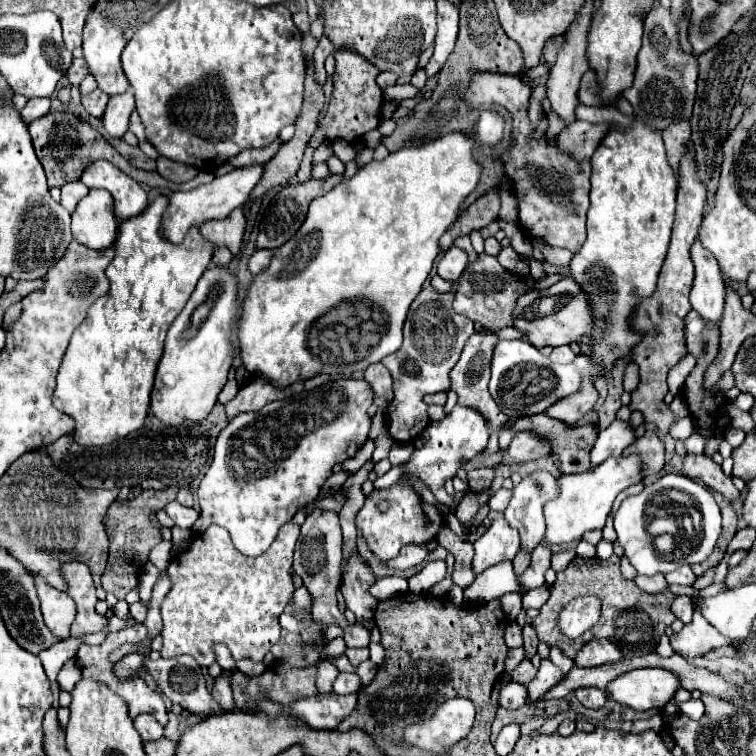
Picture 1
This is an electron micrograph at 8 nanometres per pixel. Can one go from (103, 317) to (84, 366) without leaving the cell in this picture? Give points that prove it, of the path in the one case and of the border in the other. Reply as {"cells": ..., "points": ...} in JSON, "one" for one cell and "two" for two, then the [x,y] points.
{"cells":"one","points":[[90,342]]}

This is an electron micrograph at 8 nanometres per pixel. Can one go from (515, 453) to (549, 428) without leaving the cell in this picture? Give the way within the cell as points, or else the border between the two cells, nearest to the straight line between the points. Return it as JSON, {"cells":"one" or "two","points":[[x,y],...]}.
{"cells":"two","points":[[514,432],[530,430],[536,431],[536,434],[539,434],[542,438],[548,439],[548,442],[551,442],[553,455]]}

